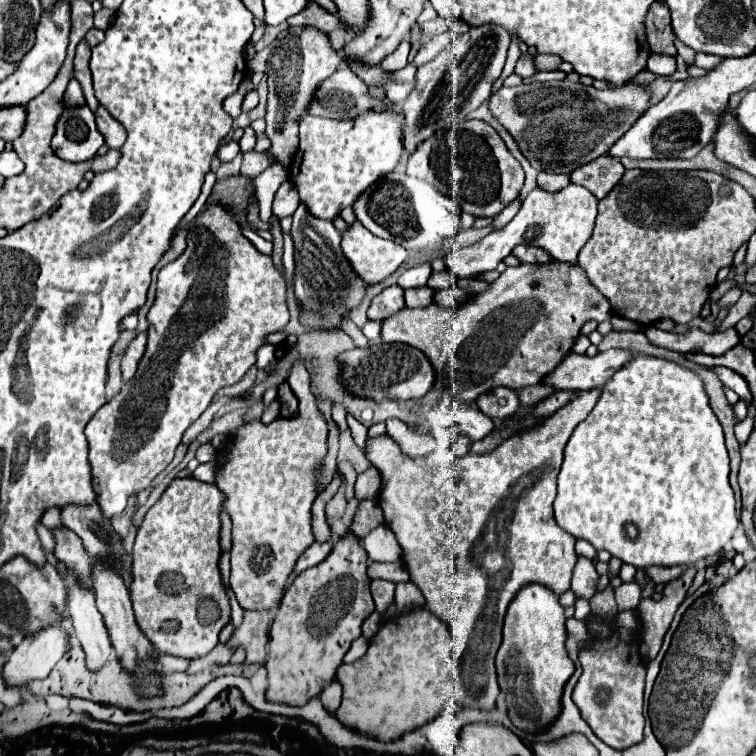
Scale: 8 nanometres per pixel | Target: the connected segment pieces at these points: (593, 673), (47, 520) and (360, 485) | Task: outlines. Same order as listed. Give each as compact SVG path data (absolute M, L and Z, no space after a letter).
M614 627L608 639L590 643L588 649L580 651L582 677L572 693L576 707L582 713L582 719L592 727L612 749L628 749L642 741L644 715L642 715L642 695L644 695L644 677L646 665L640 659L638 637L622 627Z
M48 509L48 511L44 513L44 517L42 517L42 525L44 525L46 529L50 529L50 531L60 529L60 527L62 527L62 523L60 523L60 511L58 511L58 509Z
M368 467L364 473L360 473L356 481L356 499L374 499L380 491L380 473L376 467Z

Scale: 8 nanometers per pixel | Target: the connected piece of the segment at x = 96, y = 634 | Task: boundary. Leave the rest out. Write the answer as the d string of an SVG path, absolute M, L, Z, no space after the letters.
M68 575L66 585L72 631L86 653L86 667L90 671L100 671L100 667L104 667L114 657L102 615L90 589L84 591L84 587L80 587L80 583L72 575Z

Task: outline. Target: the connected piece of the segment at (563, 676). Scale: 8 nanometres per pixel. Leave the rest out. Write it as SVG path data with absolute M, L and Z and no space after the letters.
M528 585L512 599L504 619L504 639L496 655L500 691L510 705L510 721L524 733L538 733L560 715L560 699L566 681L574 673L574 663L566 651L566 629L562 625L564 607L544 585Z

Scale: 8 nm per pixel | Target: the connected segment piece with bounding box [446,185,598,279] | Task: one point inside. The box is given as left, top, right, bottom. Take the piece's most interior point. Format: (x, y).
(562, 222)

